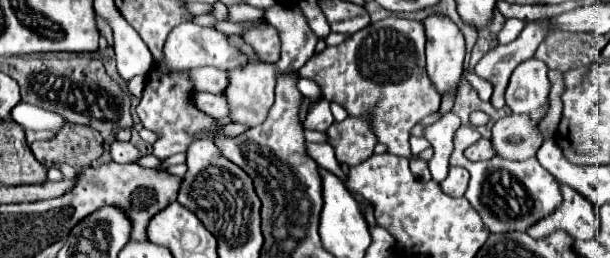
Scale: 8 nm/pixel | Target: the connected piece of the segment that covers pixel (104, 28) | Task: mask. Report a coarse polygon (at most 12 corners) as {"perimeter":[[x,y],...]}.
{"perimeter":[[97,16],[97,30],[113,48],[113,30],[109,22]]}

